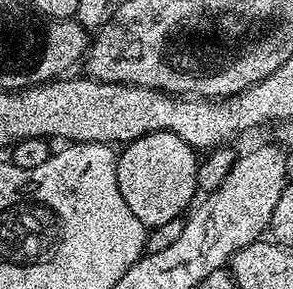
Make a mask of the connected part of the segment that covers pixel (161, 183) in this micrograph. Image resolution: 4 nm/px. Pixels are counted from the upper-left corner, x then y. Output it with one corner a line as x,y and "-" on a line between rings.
148,133
122,149
125,150
120,150
117,159
119,195
123,195
123,203
131,207
131,215
135,215
139,223
155,229
182,216
194,204
193,196
199,193
199,157
183,138
174,133

